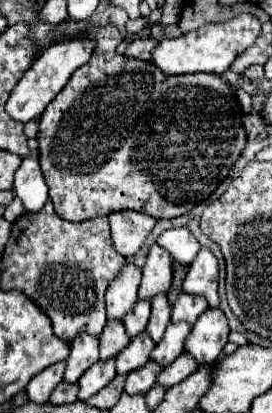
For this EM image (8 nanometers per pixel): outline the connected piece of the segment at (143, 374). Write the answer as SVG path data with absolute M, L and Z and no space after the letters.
M148 361L144 367L140 367L138 371L132 371L126 377L124 391L128 395L146 395L156 385L156 379L158 379L160 371L162 371L162 367L158 363Z

